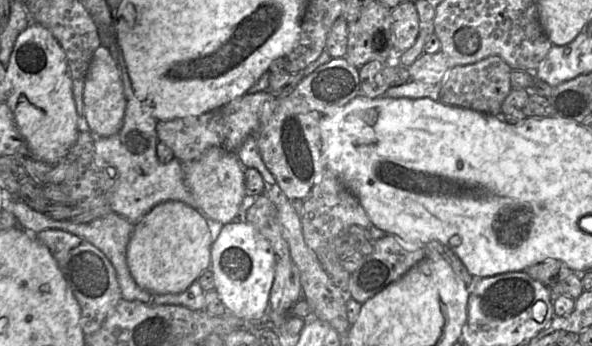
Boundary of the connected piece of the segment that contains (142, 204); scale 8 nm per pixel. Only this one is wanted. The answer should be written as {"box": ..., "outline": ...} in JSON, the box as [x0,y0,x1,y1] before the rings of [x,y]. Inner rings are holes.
{"box":[94,50,199,225],"outline":[[[120,50],[118,66],[126,98],[123,124],[118,133],[109,137],[96,138],[94,148],[99,178],[102,187],[107,192],[112,211],[135,225],[155,206],[167,201],[181,201],[198,210],[199,205],[185,181],[184,164],[178,159],[164,164],[157,157],[156,147],[159,139],[156,125],[158,120],[137,99]]]}

